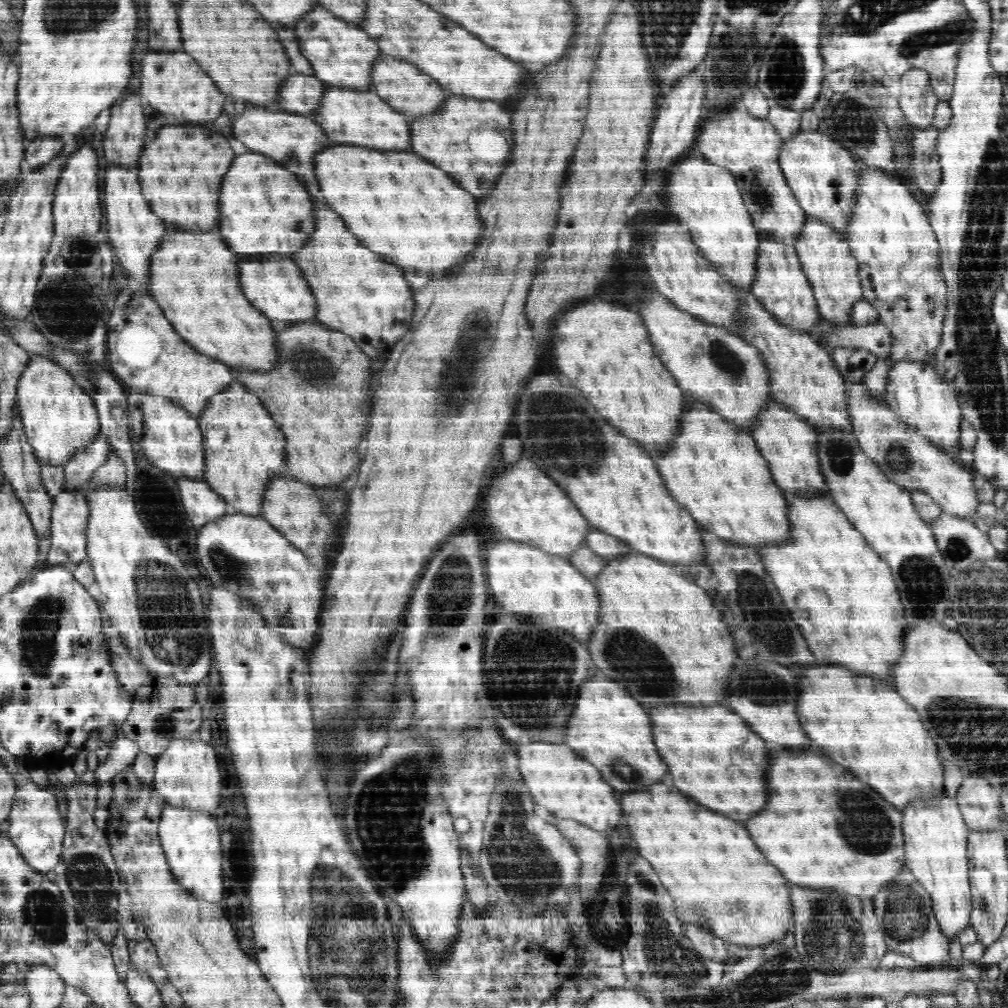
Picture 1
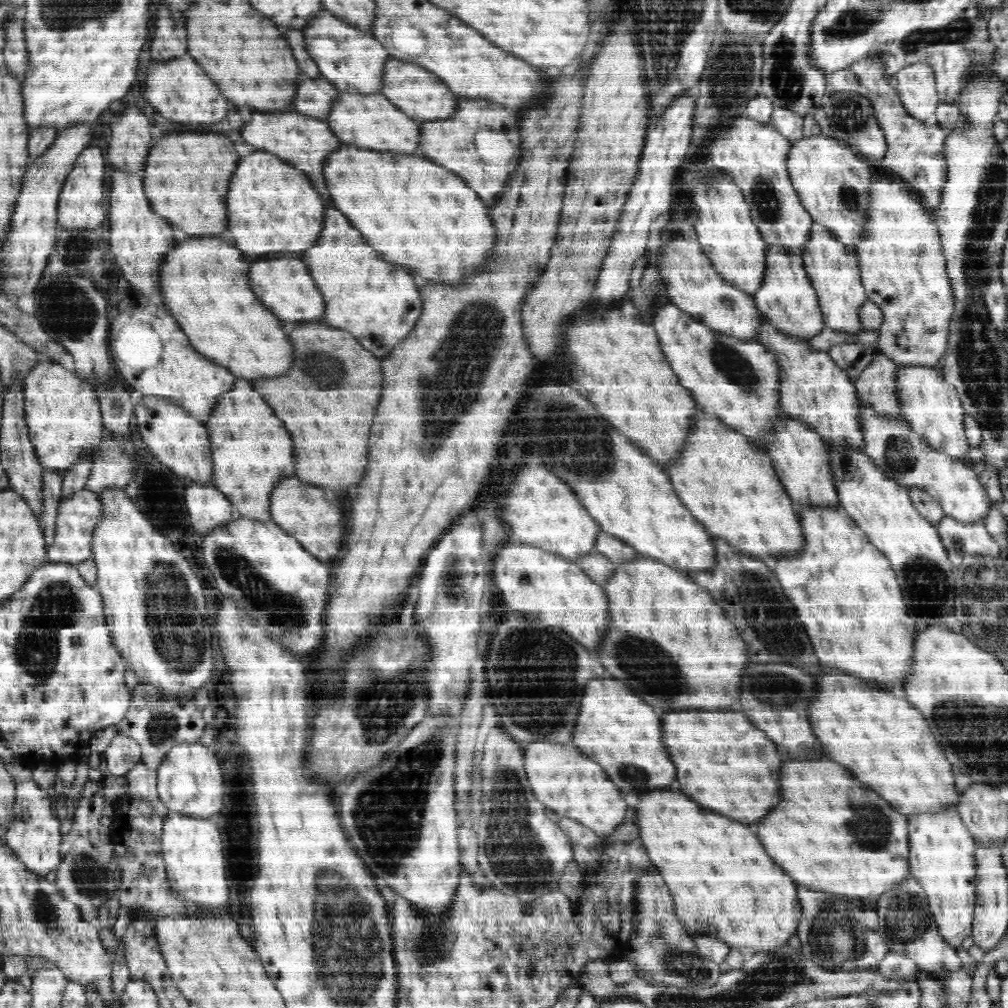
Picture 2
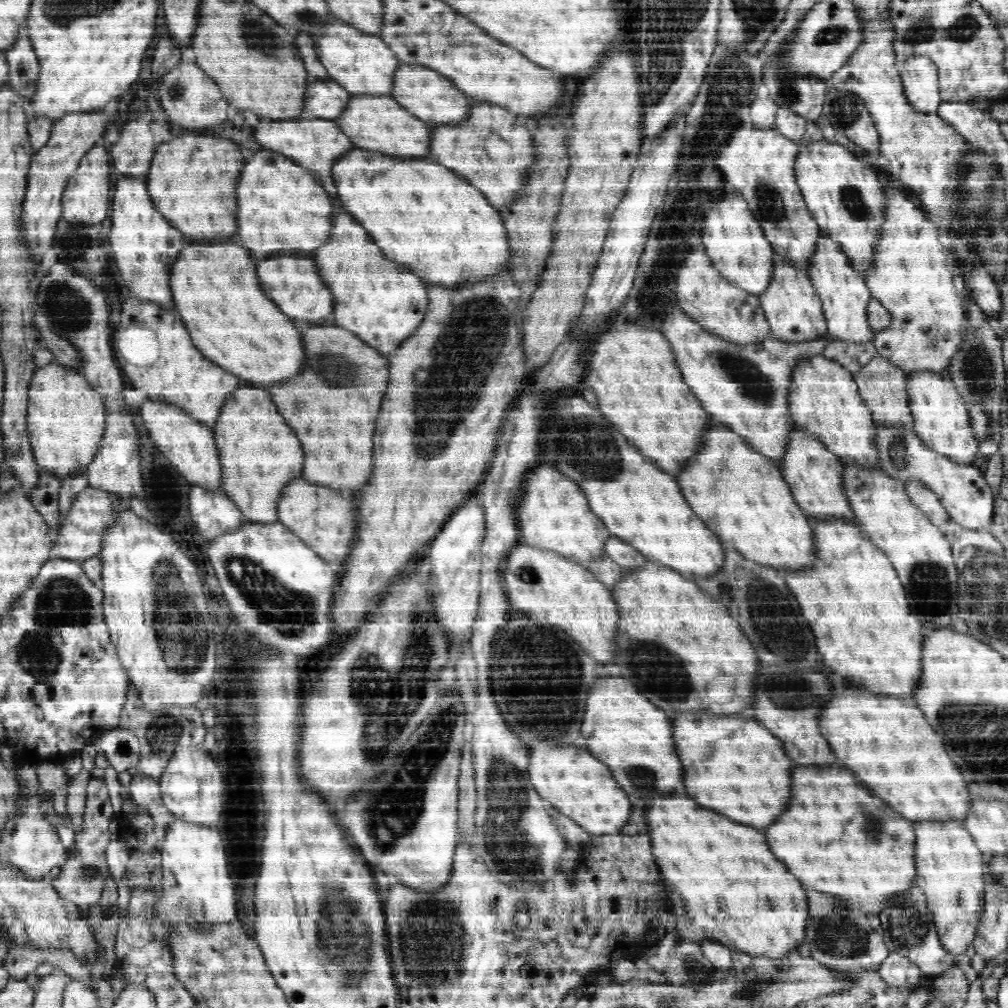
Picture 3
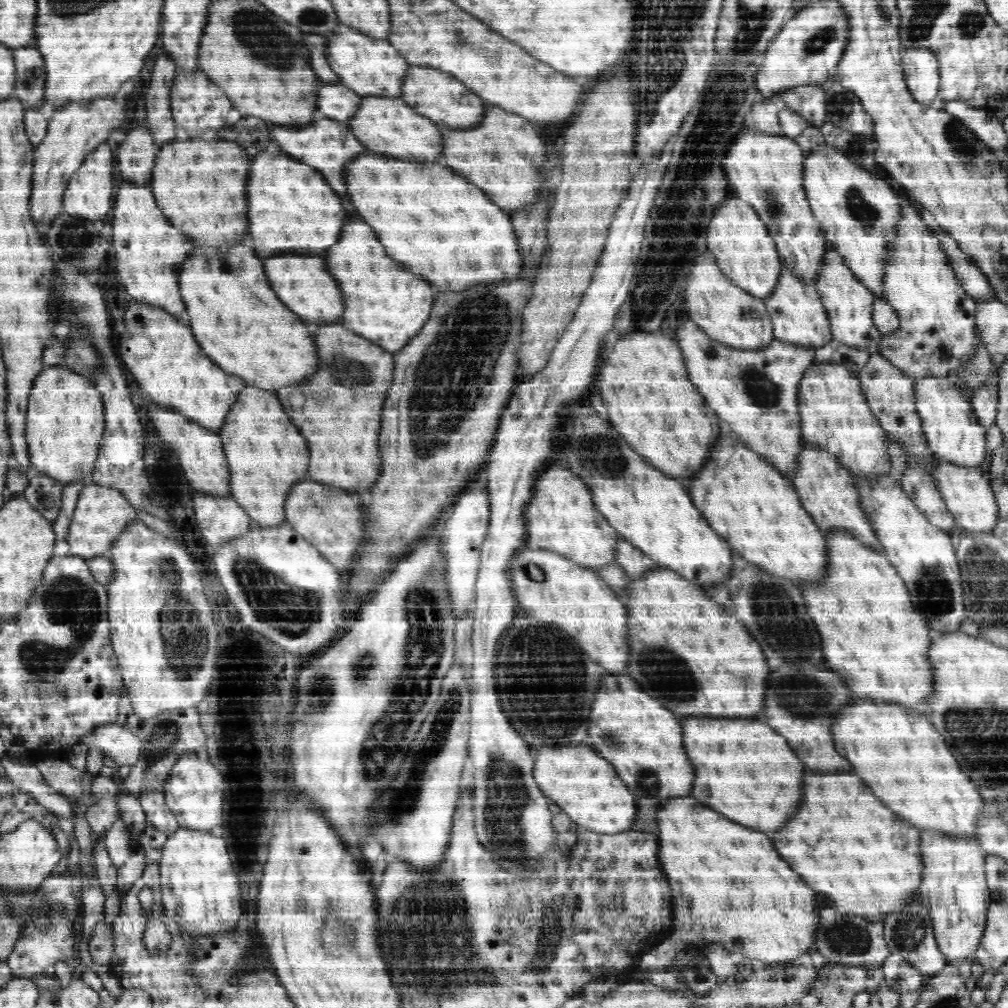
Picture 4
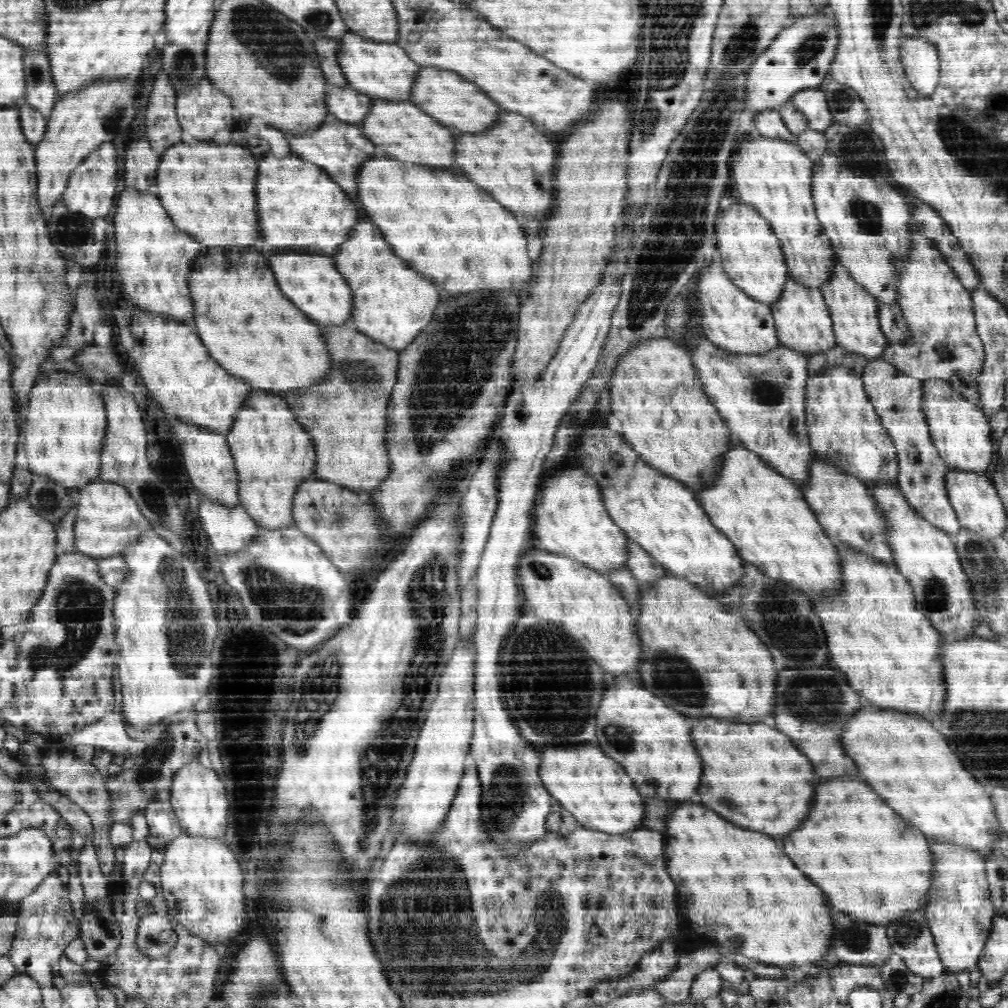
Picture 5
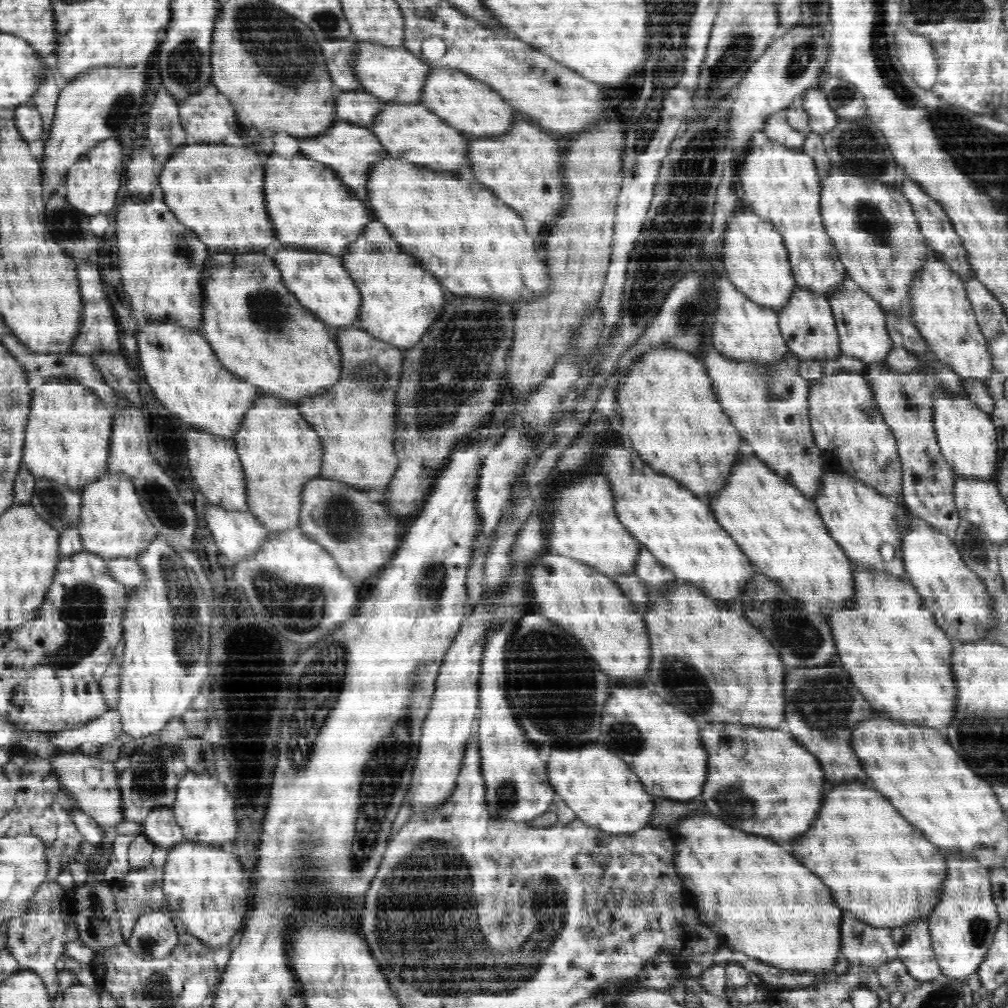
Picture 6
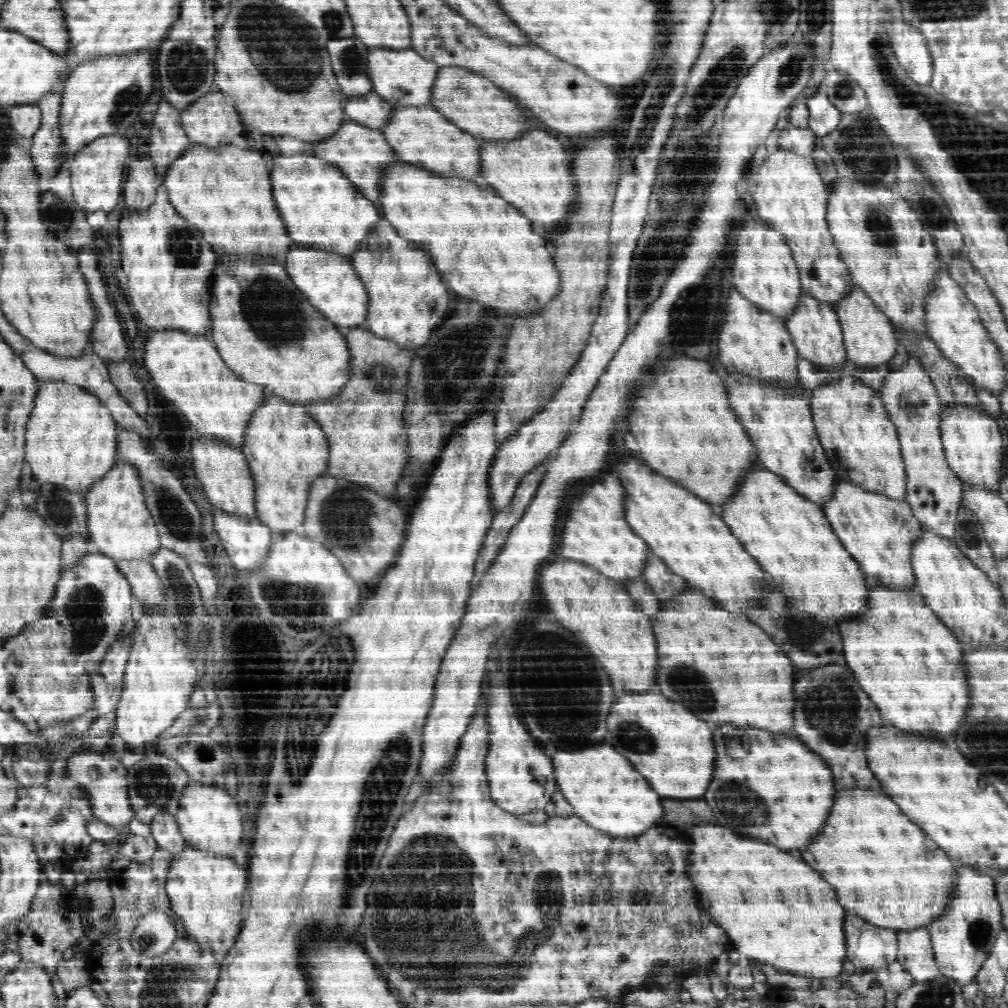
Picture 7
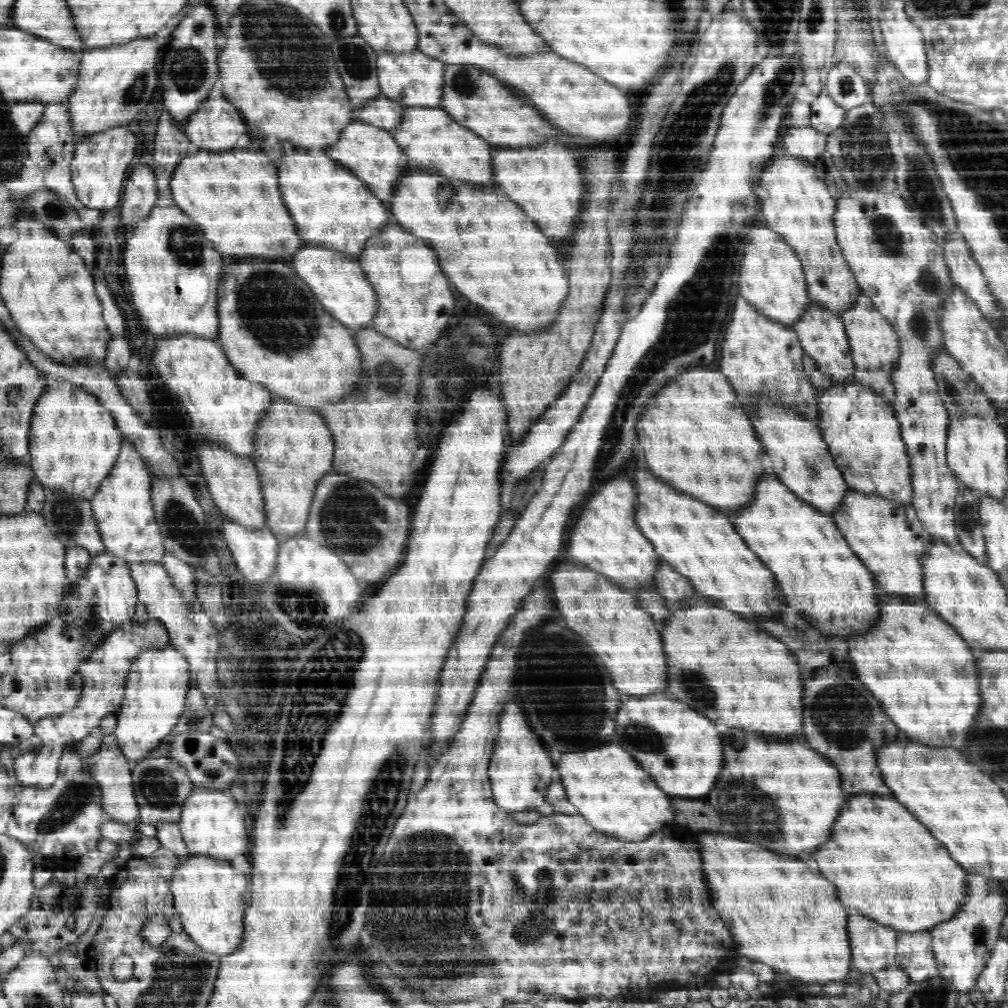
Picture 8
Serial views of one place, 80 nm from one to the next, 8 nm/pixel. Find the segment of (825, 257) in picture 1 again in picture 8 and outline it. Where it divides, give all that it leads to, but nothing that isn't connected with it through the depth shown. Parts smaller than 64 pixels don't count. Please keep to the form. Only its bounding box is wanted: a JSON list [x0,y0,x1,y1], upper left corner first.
[841,292,900,374]

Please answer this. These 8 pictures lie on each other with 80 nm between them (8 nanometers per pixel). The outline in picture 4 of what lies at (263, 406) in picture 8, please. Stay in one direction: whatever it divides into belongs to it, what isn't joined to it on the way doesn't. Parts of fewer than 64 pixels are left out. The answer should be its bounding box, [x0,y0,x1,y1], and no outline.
[113,301,247,431]

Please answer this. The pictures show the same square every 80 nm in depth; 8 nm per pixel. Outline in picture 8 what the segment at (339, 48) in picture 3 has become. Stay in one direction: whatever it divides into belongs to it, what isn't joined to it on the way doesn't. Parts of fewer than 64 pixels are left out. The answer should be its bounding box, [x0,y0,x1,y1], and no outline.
[377,50,446,107]

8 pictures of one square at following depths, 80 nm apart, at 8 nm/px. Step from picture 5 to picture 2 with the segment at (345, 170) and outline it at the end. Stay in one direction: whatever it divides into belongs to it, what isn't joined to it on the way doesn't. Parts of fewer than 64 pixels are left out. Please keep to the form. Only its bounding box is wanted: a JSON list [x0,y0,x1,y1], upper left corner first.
[241,111,343,200]

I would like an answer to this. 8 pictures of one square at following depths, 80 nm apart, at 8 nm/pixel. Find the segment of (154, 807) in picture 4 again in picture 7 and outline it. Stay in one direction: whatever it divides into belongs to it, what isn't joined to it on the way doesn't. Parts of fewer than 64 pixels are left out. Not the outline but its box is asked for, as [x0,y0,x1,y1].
[150,813,186,854]

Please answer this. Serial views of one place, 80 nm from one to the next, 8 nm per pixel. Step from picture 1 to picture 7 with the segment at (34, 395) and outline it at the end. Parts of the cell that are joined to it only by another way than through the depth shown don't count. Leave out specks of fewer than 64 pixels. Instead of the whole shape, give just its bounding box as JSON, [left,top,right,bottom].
[26,381,119,495]

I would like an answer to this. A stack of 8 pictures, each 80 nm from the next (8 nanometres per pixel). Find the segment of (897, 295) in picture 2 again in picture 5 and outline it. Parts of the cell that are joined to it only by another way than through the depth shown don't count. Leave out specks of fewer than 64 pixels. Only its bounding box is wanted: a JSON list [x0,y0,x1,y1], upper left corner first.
[882,228,987,381]

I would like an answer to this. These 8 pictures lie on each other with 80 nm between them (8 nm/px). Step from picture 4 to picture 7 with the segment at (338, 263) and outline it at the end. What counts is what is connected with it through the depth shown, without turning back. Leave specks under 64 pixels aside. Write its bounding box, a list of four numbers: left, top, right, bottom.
[352,219,450,351]

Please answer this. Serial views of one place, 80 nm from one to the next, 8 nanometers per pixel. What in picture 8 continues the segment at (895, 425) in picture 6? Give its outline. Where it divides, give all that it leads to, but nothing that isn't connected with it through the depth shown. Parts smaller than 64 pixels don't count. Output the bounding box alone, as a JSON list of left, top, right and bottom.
[834,189,959,549]

